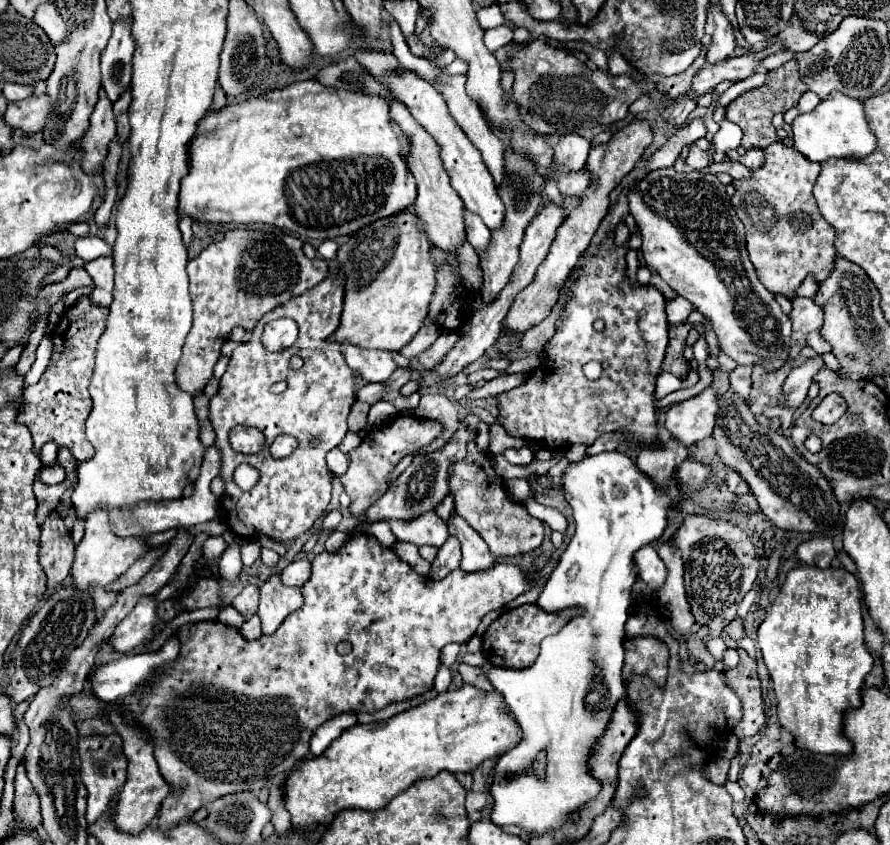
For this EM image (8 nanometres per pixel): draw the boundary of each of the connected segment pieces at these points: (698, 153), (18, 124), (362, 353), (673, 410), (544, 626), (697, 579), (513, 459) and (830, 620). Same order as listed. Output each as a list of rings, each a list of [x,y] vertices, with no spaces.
[[[690,146],[690,154],[688,154],[686,164],[688,164],[692,170],[700,170],[700,168],[708,166],[708,164],[710,164],[708,152],[706,152],[706,150],[700,150],[698,146]]]
[[[48,94],[28,96],[20,102],[10,102],[4,114],[4,122],[12,128],[20,128],[26,134],[36,134],[44,128],[48,118]]]
[[[342,346],[346,364],[366,382],[384,382],[398,368],[392,354],[380,350],[360,350],[358,346]]]
[[[704,390],[702,394],[670,406],[666,412],[666,430],[682,446],[692,448],[696,442],[712,434],[718,412],[718,398],[714,390]]]
[[[524,604],[514,610],[508,610],[498,620],[494,620],[482,636],[482,656],[496,668],[528,668],[538,658],[540,642],[546,636],[556,634],[560,628],[564,628],[570,622],[570,618],[572,614],[568,610],[546,612],[536,604]]]
[[[702,514],[684,520],[674,534],[674,546],[684,558],[684,586],[696,624],[708,626],[708,636],[718,638],[724,626],[736,618],[738,604],[754,586],[760,568],[754,546],[738,526]]]
[[[524,446],[524,448],[518,448],[518,450],[506,450],[504,452],[504,458],[510,462],[510,464],[518,464],[518,466],[528,466],[532,460],[534,460],[534,450],[530,446]]]
[[[798,566],[788,572],[786,582],[774,600],[770,614],[758,628],[758,646],[764,656],[764,664],[770,672],[776,694],[778,724],[792,734],[794,746],[816,754],[850,754],[852,742],[844,738],[842,720],[844,712],[862,706],[860,690],[866,674],[872,670],[872,656],[864,646],[864,624],[860,604],[860,584],[844,568],[814,568]]]

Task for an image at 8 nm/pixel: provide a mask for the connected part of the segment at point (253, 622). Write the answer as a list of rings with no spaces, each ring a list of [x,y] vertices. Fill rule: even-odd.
[[[254,614],[250,620],[246,620],[246,622],[242,624],[240,632],[242,632],[242,636],[244,636],[246,640],[260,638],[260,634],[262,634],[262,630],[260,630],[260,616],[258,616],[258,614]]]

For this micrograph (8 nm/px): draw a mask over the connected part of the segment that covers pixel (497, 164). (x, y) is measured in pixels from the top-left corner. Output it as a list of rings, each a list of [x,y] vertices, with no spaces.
[[[440,72],[434,80],[430,80],[430,84],[442,92],[446,104],[448,104],[448,110],[452,114],[452,118],[458,122],[458,126],[462,128],[462,132],[470,138],[470,142],[480,150],[482,158],[484,158],[484,164],[488,166],[492,178],[496,180],[496,184],[500,184],[504,180],[504,144],[494,136],[494,132],[488,128],[484,116],[482,116],[482,110],[478,108],[476,102],[472,102],[472,98],[466,94],[464,90],[464,82],[466,82],[466,76],[458,74],[458,76],[450,76],[450,74],[444,74]]]

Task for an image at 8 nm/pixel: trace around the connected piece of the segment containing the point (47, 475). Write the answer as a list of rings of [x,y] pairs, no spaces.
[[[52,466],[52,468],[44,468],[40,472],[40,480],[47,485],[54,485],[66,480],[66,470],[62,466]]]

